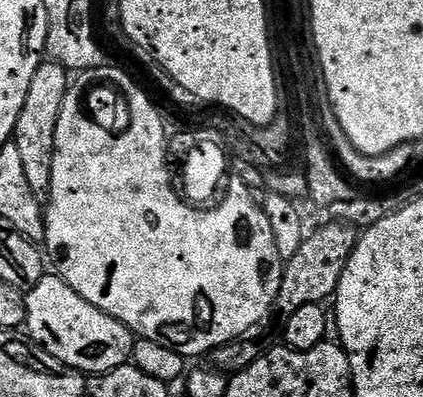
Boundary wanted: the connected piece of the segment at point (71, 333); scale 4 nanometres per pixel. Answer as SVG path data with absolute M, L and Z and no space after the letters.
M44 274L43 280L26 292L27 318L25 331L34 342L57 357L66 367L82 371L84 376L109 373L132 362L136 336L124 323L97 309L78 295L58 274Z

